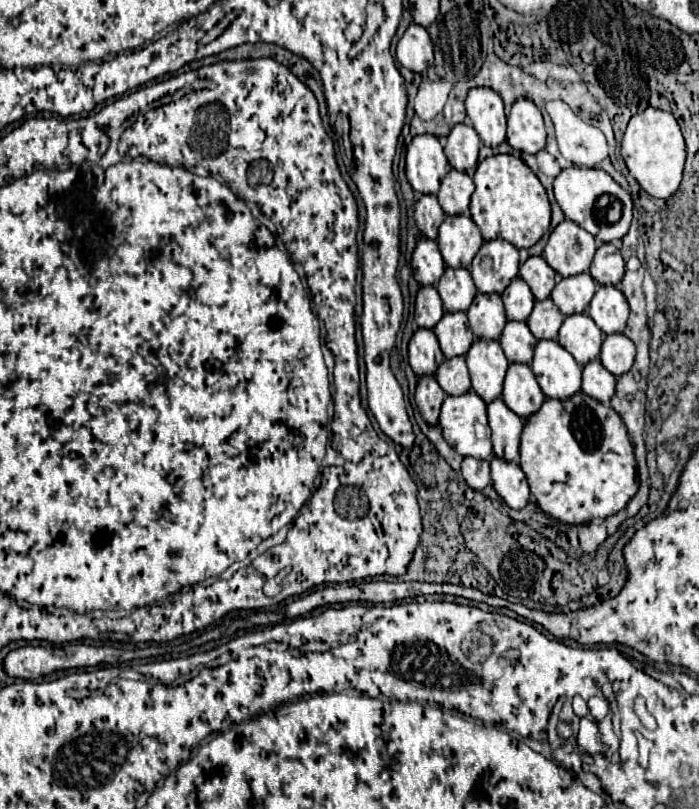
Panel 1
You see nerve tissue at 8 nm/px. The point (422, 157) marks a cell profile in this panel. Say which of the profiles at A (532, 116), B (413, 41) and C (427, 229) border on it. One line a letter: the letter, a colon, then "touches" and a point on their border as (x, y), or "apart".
A: apart
B: apart
C: touches (429, 193)

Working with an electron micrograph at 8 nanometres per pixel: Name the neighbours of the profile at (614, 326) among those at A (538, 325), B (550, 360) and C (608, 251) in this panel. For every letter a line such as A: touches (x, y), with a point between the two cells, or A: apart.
A: apart
B: apart
C: touches (607, 285)

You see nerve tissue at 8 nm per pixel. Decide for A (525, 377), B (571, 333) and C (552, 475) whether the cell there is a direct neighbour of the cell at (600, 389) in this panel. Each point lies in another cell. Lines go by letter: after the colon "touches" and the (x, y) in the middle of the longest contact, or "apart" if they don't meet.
A: apart
B: touches (591, 361)
C: touches (594, 398)

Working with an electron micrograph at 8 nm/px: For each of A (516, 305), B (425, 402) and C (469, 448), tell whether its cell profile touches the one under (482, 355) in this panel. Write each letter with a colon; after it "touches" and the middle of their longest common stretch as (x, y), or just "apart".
A: apart
B: apart
C: touches (479, 395)

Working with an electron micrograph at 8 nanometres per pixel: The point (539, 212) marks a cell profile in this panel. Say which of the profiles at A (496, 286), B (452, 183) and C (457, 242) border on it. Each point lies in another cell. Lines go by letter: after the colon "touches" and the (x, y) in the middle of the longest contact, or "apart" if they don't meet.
A: touches (505, 240)
B: touches (471, 195)
C: touches (477, 226)

